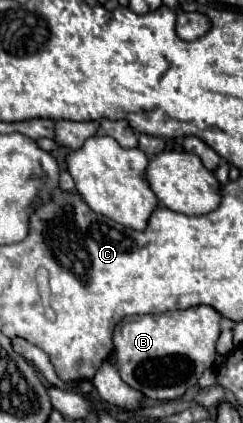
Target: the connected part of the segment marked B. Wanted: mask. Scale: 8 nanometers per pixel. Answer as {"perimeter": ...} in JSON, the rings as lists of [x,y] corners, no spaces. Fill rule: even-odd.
{"perimeter":[[[209,305],[161,315],[125,317],[113,335],[115,359],[121,379],[153,401],[171,401],[195,387],[205,369],[215,363],[215,343],[219,339],[221,315]],[[183,355],[183,357],[173,357]]]}

